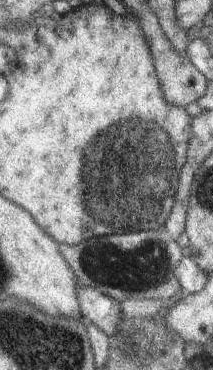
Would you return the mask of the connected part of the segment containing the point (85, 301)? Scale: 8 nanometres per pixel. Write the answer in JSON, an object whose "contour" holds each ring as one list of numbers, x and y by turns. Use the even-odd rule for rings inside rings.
{"contour":[[76,280,76,300,80,308,80,318,86,326,94,324,106,334,114,332,120,318,116,300,112,300,106,294,100,294,98,290,82,286,78,280]]}

